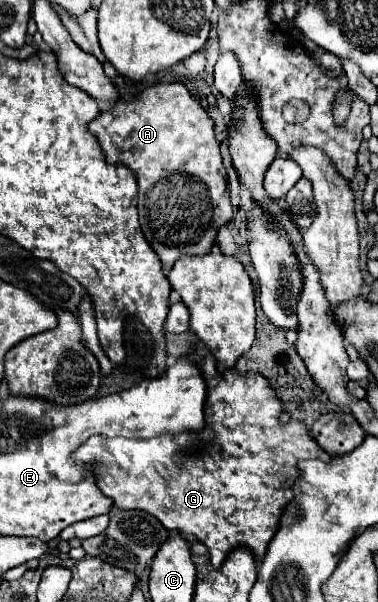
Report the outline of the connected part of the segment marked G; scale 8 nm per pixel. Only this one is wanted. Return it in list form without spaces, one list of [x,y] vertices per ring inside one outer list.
[[[206,355],[204,361],[198,361],[198,367],[202,369],[204,373],[204,379],[206,379],[206,387],[208,387],[208,399],[206,399],[206,429],[202,433],[204,441],[206,441],[206,449],[198,455],[190,455],[186,451],[178,451],[178,449],[186,449],[188,447],[188,437],[186,435],[178,435],[178,437],[156,437],[156,439],[108,439],[108,437],[90,437],[84,445],[78,447],[78,451],[74,453],[74,459],[76,461],[94,461],[96,463],[96,479],[98,479],[98,485],[100,485],[100,491],[104,495],[108,495],[110,499],[114,499],[114,505],[118,509],[142,509],[146,513],[152,513],[168,531],[178,531],[182,535],[186,535],[188,539],[190,537],[196,537],[200,543],[204,543],[210,551],[210,563],[214,569],[220,569],[222,563],[226,561],[226,555],[230,555],[236,547],[246,547],[252,551],[254,559],[256,561],[262,561],[266,549],[268,549],[268,543],[270,539],[274,537],[274,533],[278,531],[278,521],[282,517],[282,509],[294,499],[294,491],[292,491],[292,485],[294,481],[298,479],[298,461],[300,459],[332,459],[330,453],[326,453],[312,437],[310,429],[304,425],[304,421],[296,421],[296,419],[290,419],[288,423],[280,423],[280,415],[284,413],[284,407],[282,407],[282,399],[278,397],[278,393],[274,391],[274,387],[270,385],[268,377],[260,375],[260,373],[244,373],[240,375],[236,369],[226,369],[224,373],[216,369],[216,359],[214,355]]]

